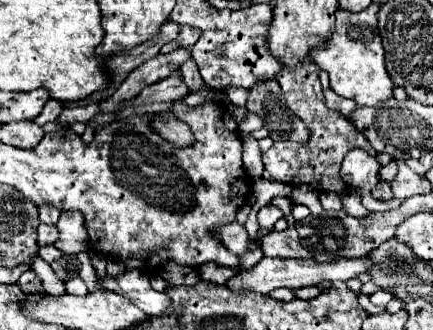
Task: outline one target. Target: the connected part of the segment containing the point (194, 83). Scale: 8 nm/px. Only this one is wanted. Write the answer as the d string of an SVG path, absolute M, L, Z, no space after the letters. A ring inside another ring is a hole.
M189 58L187 62L183 62L179 66L179 70L181 70L181 78L185 78L185 84L189 86L189 92L197 92L197 90L201 90L201 88L207 86L205 80L201 78L201 74L199 74L197 64L193 62L193 58Z

